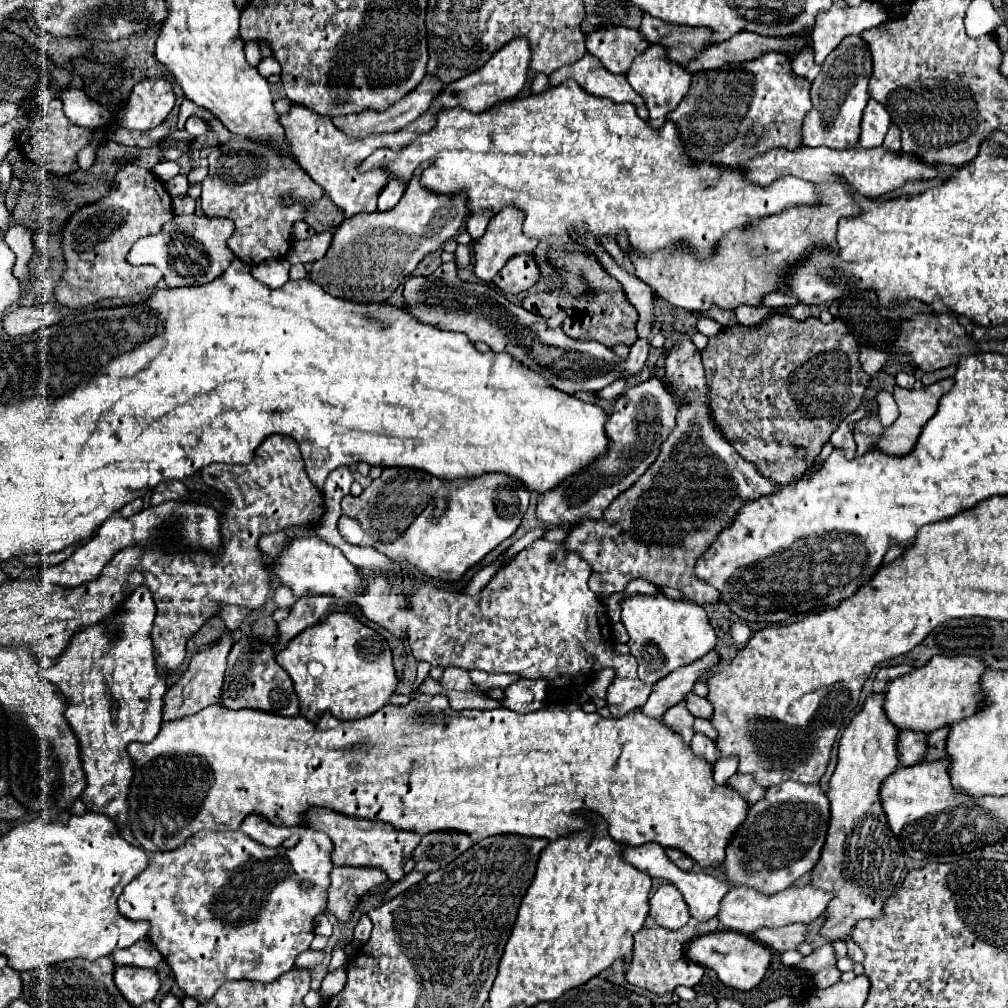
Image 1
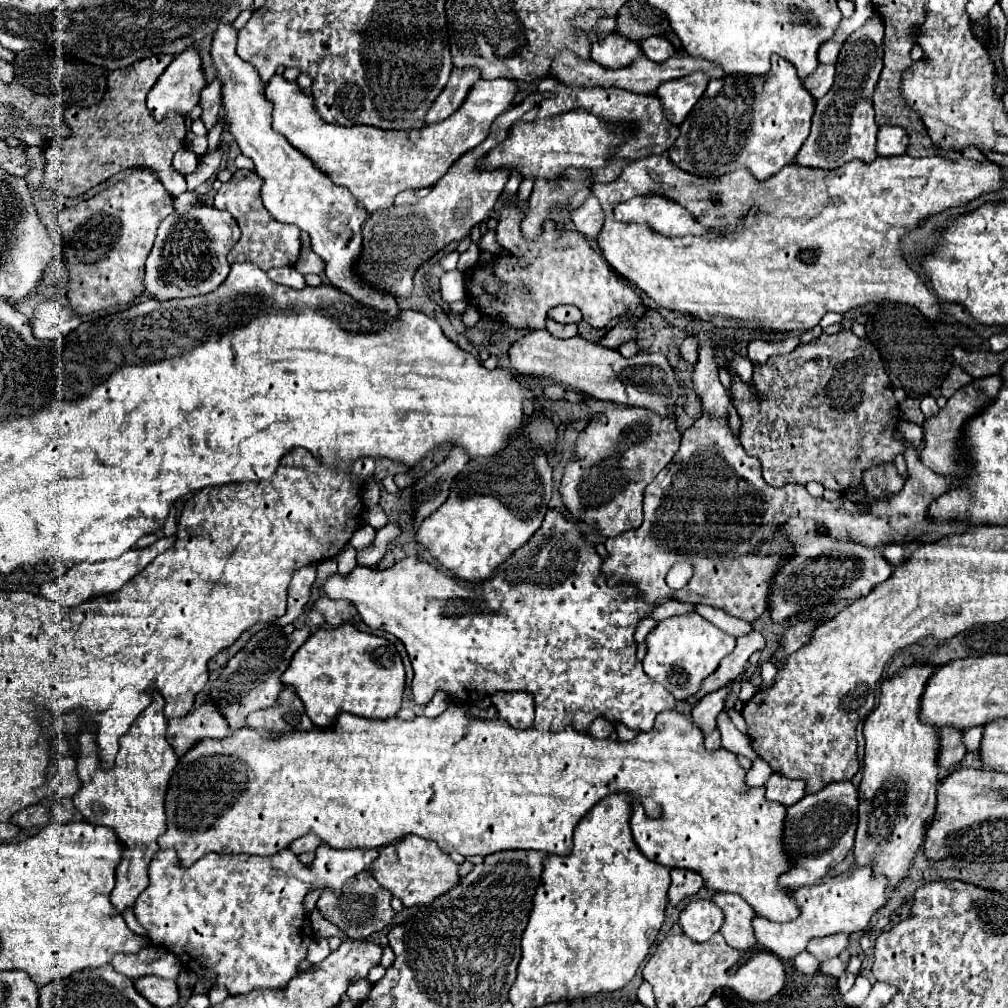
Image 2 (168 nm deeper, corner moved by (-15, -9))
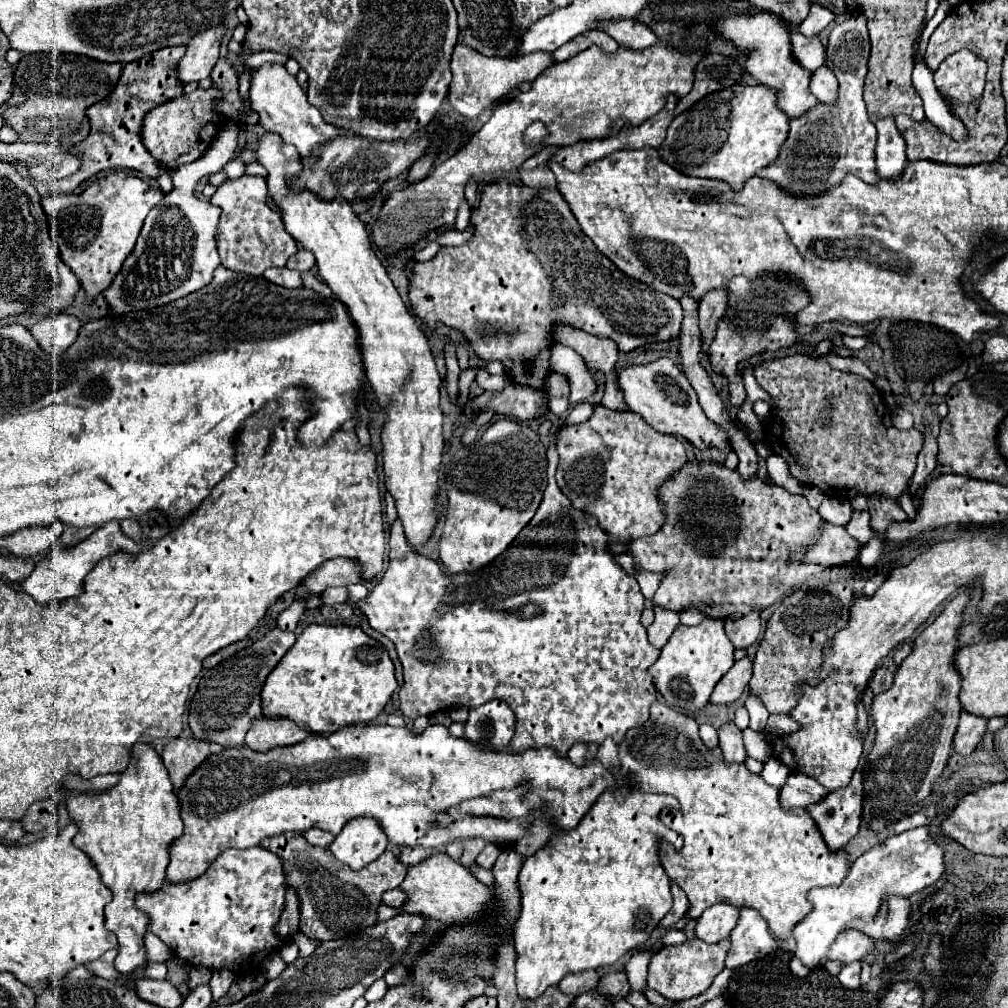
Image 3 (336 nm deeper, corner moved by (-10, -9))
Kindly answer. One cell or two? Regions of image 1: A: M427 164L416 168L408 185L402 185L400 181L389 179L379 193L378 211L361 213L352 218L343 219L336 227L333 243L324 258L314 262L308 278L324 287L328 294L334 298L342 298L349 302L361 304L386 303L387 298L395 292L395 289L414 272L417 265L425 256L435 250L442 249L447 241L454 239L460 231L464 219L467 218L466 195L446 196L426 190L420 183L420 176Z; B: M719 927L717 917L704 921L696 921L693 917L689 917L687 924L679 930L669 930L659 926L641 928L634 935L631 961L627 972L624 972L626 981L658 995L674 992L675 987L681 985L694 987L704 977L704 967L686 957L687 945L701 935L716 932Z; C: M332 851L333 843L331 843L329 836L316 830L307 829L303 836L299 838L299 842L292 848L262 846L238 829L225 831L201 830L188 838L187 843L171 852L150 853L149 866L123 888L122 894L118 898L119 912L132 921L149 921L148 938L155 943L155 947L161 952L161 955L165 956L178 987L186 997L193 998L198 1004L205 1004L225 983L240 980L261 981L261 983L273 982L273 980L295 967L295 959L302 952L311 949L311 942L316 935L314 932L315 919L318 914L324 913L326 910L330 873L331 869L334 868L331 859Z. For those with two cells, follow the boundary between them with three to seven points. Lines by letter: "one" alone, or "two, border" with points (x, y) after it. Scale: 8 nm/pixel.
A: two, border (406, 185), (402, 196), (391, 209), (378, 211)
B: one
C: one

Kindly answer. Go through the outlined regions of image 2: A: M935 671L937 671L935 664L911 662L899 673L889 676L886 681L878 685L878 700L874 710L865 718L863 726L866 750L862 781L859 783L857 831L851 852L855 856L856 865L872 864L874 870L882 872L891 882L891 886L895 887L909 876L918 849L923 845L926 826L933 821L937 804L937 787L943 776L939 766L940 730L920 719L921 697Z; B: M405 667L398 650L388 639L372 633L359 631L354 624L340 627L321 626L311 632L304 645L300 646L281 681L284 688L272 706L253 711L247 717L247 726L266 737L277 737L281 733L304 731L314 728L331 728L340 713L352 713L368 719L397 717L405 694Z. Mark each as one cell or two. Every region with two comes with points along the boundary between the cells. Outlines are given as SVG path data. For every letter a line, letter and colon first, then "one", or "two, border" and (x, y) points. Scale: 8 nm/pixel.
A: one
B: two, border (284, 687), (291, 686), (293, 688), (309, 720), (315, 727)

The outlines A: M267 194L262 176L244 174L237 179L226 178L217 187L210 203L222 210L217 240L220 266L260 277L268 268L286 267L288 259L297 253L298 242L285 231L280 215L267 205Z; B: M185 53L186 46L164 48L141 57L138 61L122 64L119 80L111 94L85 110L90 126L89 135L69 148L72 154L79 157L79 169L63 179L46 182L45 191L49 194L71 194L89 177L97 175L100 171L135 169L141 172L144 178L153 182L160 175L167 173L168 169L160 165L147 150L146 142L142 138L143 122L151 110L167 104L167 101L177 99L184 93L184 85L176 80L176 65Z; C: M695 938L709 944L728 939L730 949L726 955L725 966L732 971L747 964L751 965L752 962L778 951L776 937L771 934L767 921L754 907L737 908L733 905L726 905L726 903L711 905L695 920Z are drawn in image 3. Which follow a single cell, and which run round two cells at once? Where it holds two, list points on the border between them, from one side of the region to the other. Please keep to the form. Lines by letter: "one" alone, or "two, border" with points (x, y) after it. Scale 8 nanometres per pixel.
A: one
B: one
C: two, border (738, 908), (738, 917), (728, 938)

